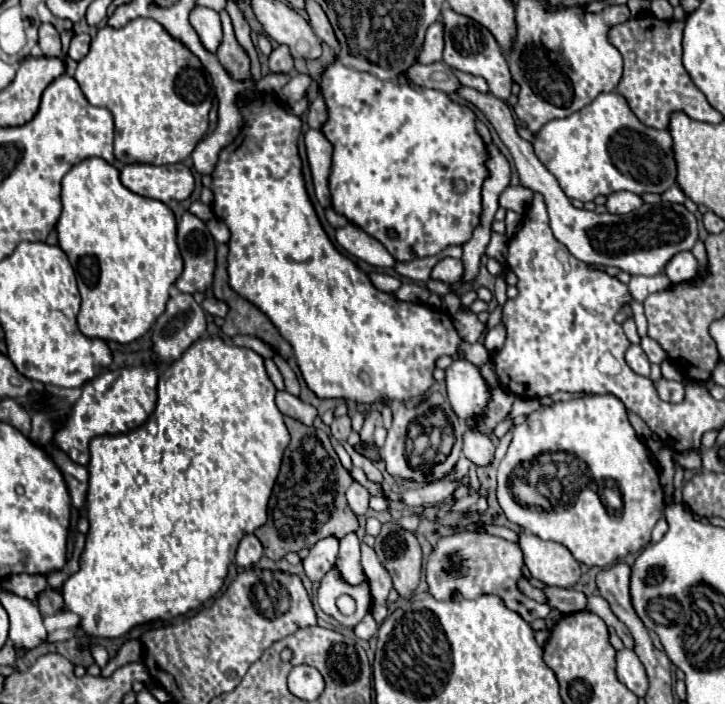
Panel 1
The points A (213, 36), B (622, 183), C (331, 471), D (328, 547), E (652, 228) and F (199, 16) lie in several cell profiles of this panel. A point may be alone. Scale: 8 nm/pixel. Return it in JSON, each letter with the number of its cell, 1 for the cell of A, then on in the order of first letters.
{"A":1,"B":2,"C":3,"D":4,"E":5,"F":1}

